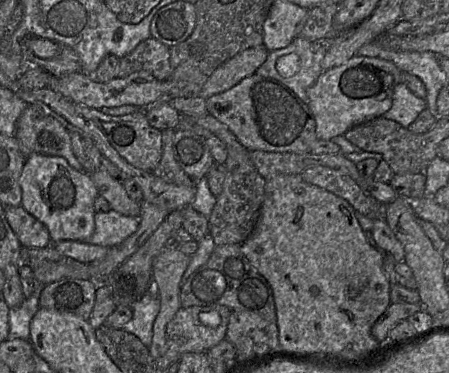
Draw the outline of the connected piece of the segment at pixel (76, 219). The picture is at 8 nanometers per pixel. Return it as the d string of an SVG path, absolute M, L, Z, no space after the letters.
M33 153L26 158L19 185L22 191L21 206L47 227L52 244L66 240L85 241L93 235L96 214L94 202L99 191L90 174L75 170L63 157Z

